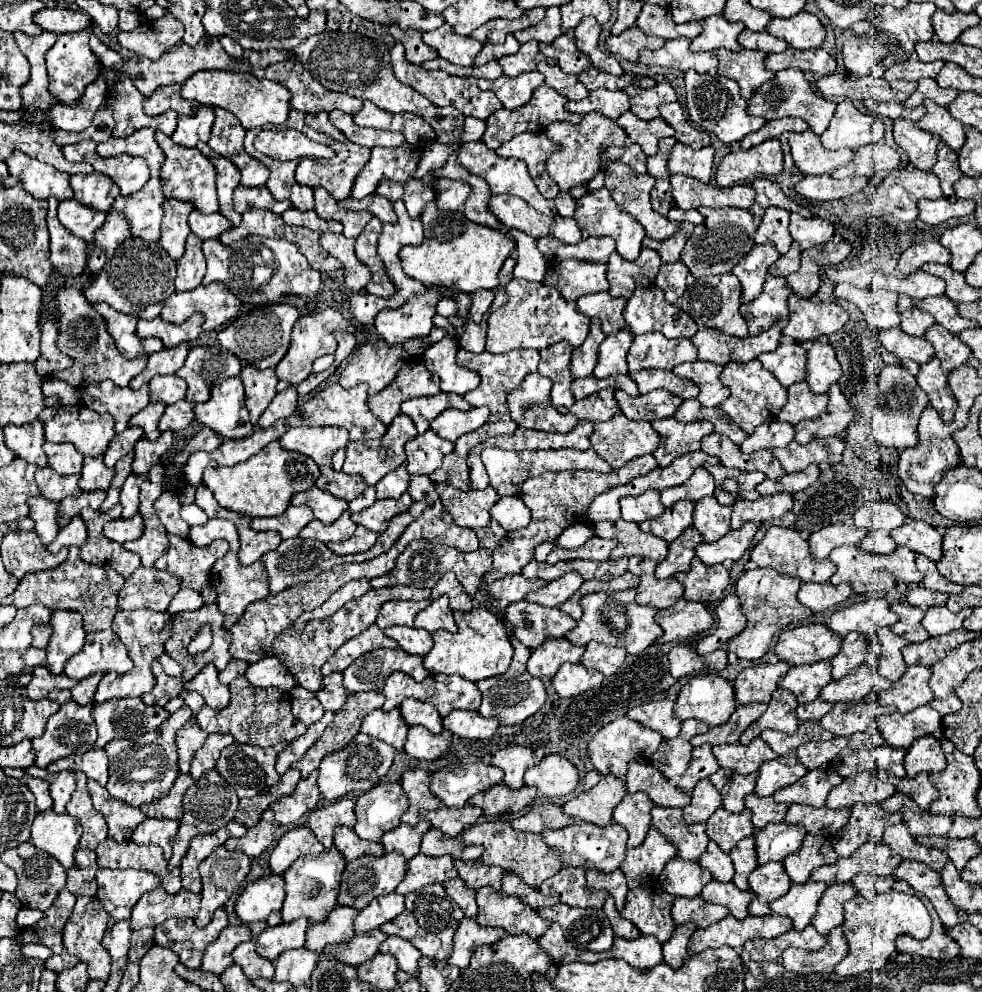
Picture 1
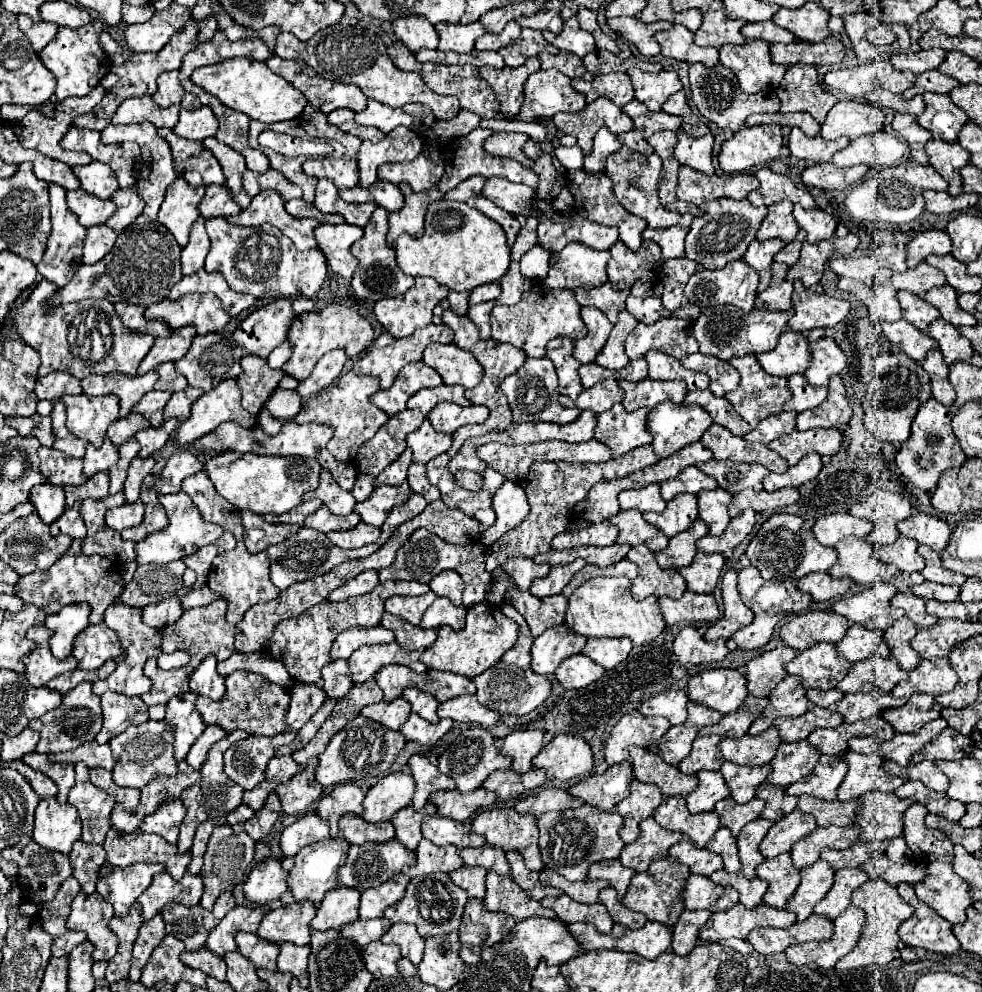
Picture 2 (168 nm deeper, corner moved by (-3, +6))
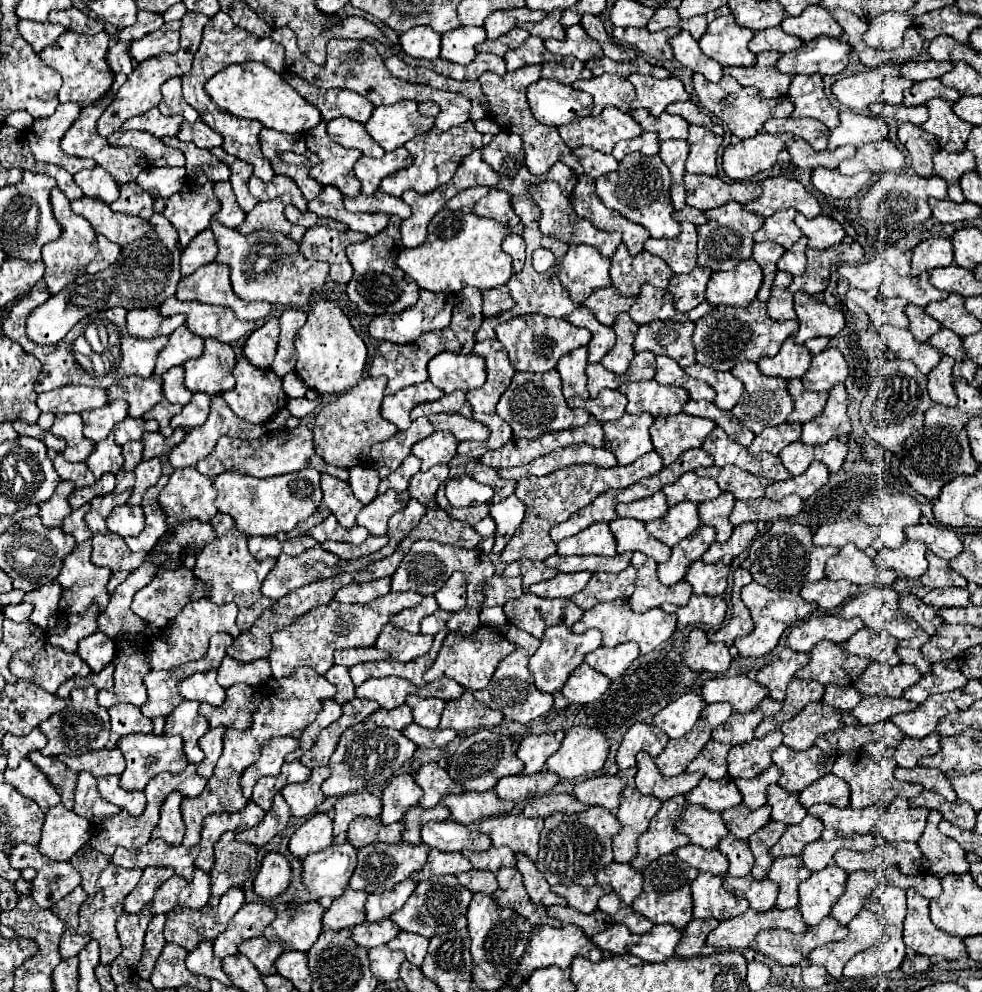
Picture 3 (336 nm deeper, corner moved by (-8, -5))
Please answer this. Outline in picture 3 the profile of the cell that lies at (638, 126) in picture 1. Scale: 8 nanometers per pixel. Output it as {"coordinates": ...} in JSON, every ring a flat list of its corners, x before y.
{"coordinates":[[646,109,632,111,632,119,642,125,644,131,656,131,660,141,666,139,688,139,688,123,682,117,662,113,660,117,652,117]]}

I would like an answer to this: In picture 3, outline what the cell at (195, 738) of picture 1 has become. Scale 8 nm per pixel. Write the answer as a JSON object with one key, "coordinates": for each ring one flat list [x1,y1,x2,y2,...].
{"coordinates":[[182,701,168,717,166,717,166,735,180,735,184,739,184,755,188,763,200,763,204,753,198,745,200,737,210,731,208,721,198,713,198,701]]}

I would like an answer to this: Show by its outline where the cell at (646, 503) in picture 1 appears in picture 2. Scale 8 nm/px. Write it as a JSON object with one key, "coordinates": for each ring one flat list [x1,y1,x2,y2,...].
{"coordinates":[[649,484,639,490,623,490,619,494,619,506,621,510,639,510,639,512,661,512,665,508,665,500,659,494,659,484]]}

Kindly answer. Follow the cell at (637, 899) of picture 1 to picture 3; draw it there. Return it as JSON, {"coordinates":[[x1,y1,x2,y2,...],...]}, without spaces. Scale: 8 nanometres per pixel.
{"coordinates":[[674,853,652,861,644,871,644,889,634,899,632,909,638,915,644,915,646,919,650,919,654,925,670,923,670,925,674,925,676,929,682,931,688,925,688,921,692,919,690,885,696,879,696,875,698,875,698,871,694,867,690,867,688,863,684,863,682,859,678,859]]}

